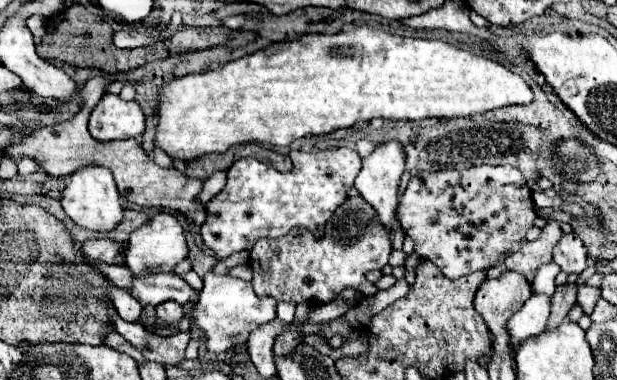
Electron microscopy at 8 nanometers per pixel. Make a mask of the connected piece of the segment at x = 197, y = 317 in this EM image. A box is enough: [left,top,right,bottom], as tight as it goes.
[190,272,276,354]

